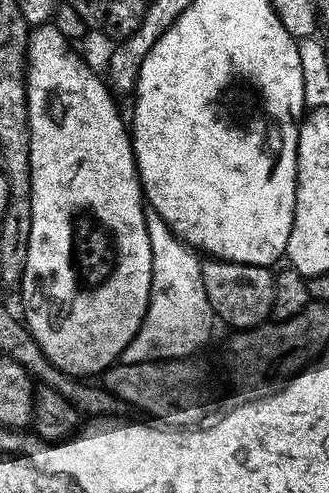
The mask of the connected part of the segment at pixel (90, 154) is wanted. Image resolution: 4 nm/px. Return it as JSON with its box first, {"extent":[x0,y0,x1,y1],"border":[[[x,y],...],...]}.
{"extent":[18,23,152,377],"border":[[[43,23],[42,26],[35,28],[28,37],[28,124],[30,125],[30,241],[26,249],[26,265],[24,266],[24,276],[20,278],[18,290],[24,298],[24,315],[22,314],[22,322],[27,327],[28,332],[34,337],[34,341],[42,349],[42,353],[56,366],[59,371],[73,377],[92,377],[88,375],[99,376],[108,370],[123,356],[126,345],[130,345],[130,341],[138,333],[138,329],[142,325],[142,321],[148,312],[148,302],[152,293],[152,249],[150,247],[150,233],[146,231],[146,217],[144,216],[146,200],[144,198],[144,189],[140,185],[140,174],[136,168],[136,154],[132,152],[132,137],[130,134],[129,124],[120,116],[120,111],[116,108],[113,92],[110,90],[109,84],[103,78],[96,76],[96,71],[75,51],[73,40],[62,37],[62,33],[58,33],[58,29],[52,23]]]}

